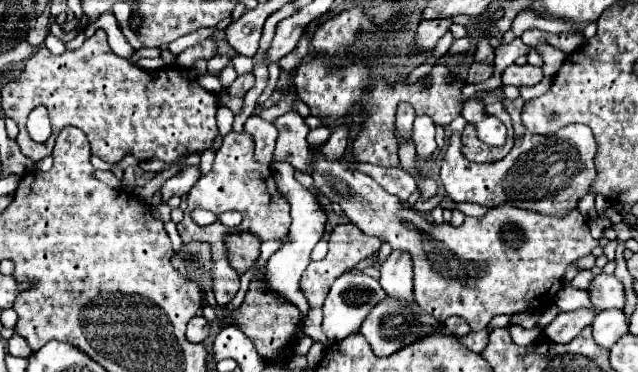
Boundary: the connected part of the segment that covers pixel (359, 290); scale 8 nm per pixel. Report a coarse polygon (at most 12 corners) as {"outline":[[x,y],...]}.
{"outline":[[342,274],[322,306],[332,342],[354,334],[376,302],[380,282]]}

